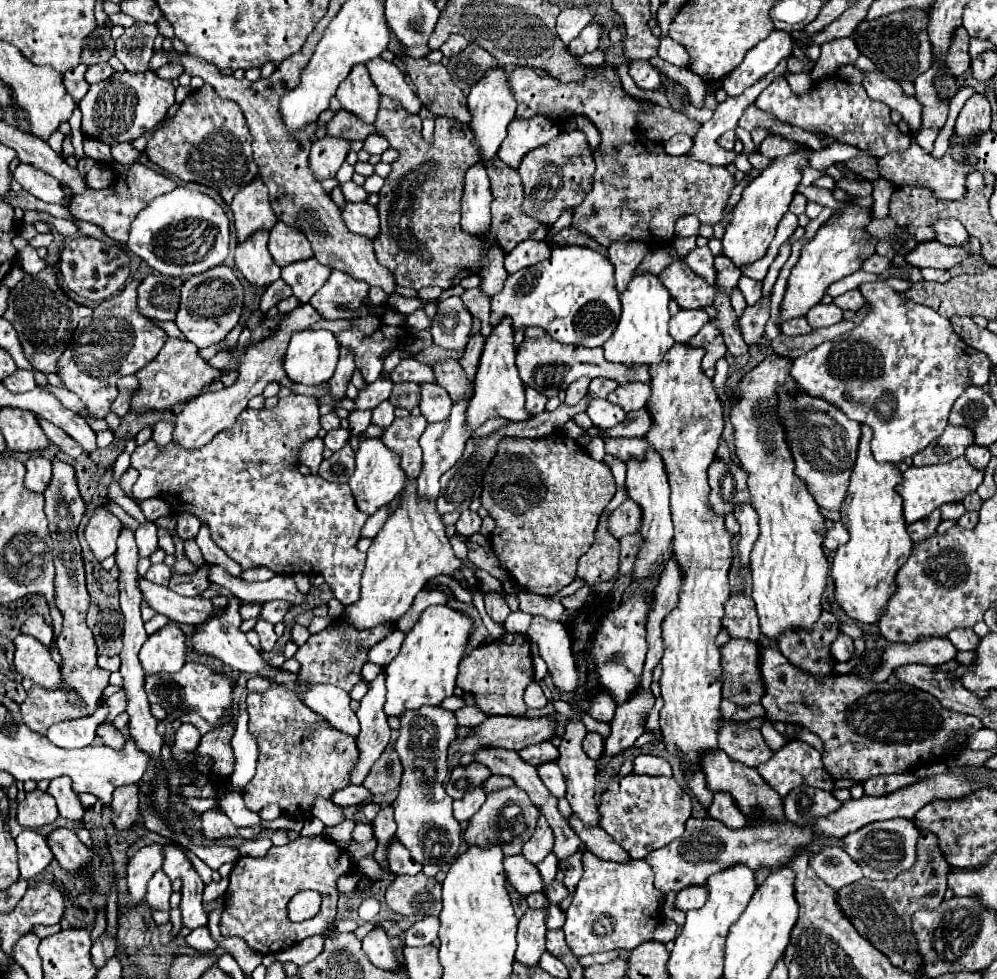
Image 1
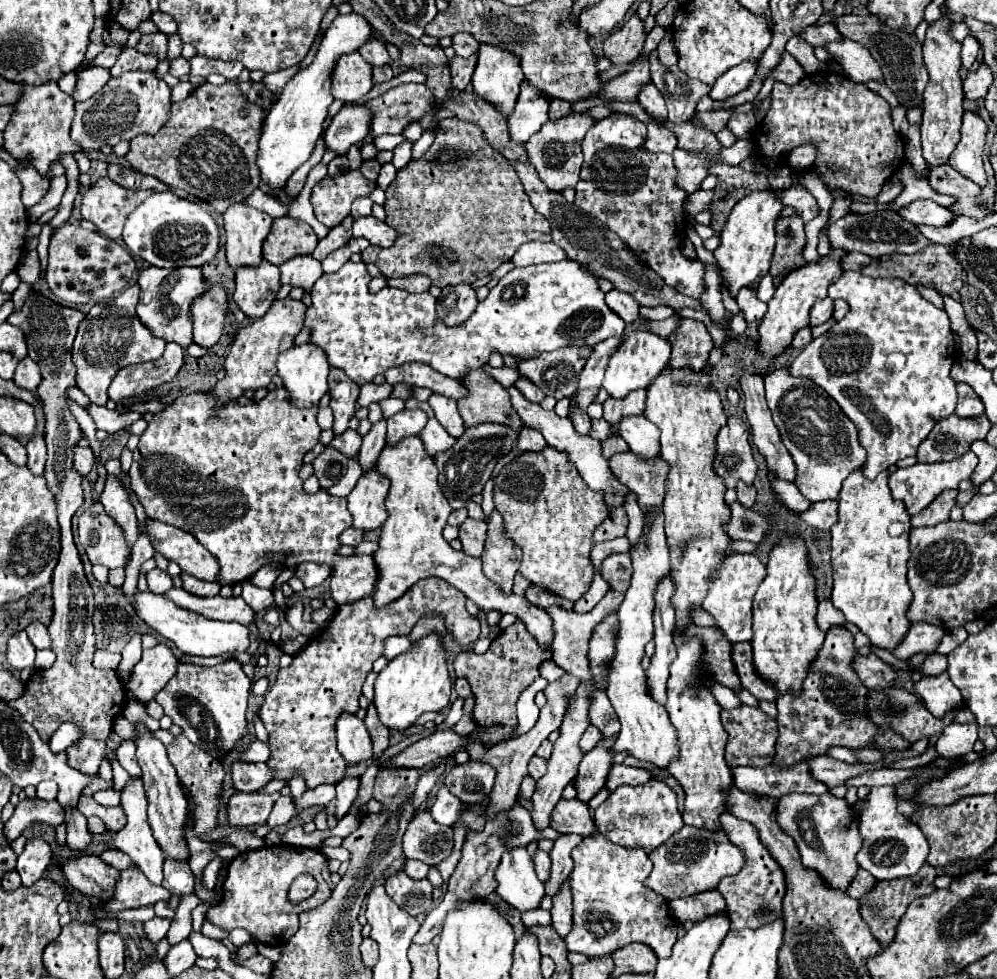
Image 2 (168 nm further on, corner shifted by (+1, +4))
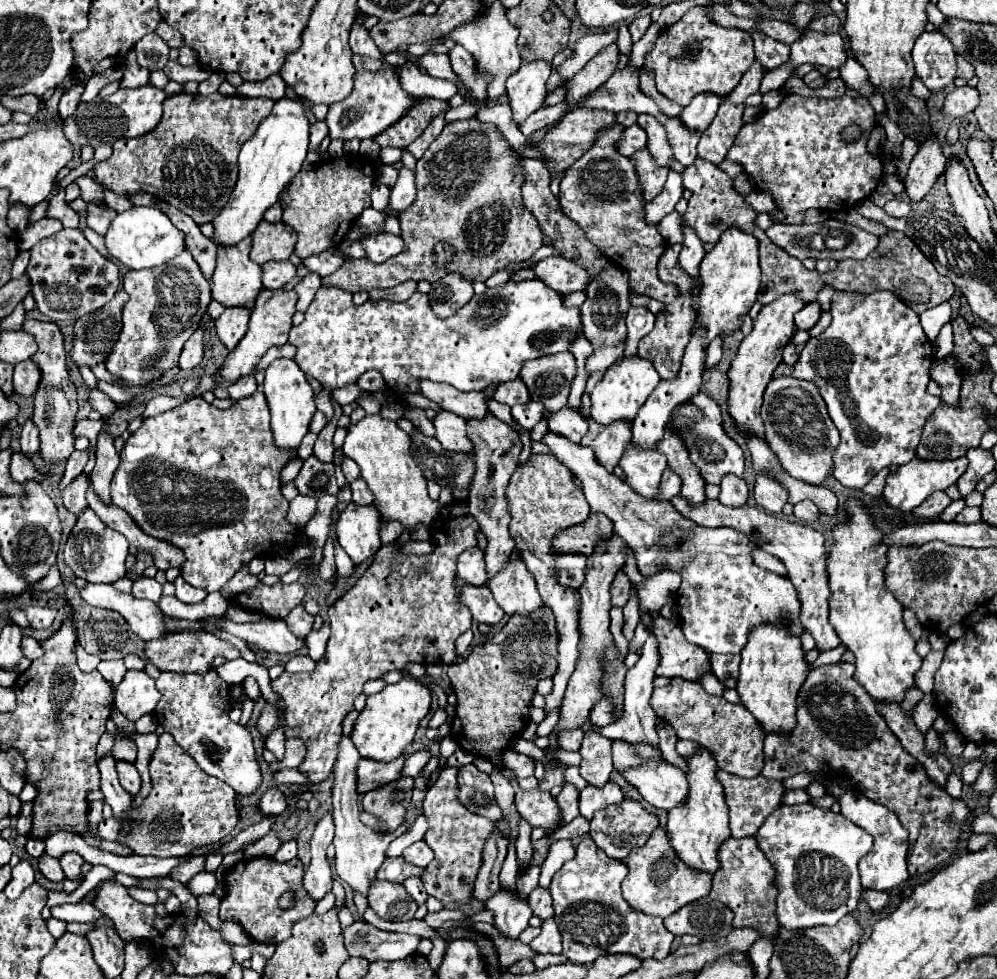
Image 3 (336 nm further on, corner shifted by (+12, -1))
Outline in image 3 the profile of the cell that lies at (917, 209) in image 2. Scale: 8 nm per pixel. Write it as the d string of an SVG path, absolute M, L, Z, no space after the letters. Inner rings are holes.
M893 199L893 201L887 201L883 209L891 217L905 217L905 215L911 213L911 203L909 201L903 201L903 199Z

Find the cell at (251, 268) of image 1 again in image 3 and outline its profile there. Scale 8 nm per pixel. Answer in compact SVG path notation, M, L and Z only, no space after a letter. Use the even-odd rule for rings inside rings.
M229 307L227 311L223 311L223 315L215 321L215 331L217 337L221 339L221 343L233 351L237 347L237 343L245 337L247 331L247 323L249 323L249 311L245 309L237 309L237 307Z

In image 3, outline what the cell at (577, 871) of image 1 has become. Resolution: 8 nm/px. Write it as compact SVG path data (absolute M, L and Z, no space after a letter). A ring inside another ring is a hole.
M553 919L541 925L541 935L529 945L535 953L561 953L561 935Z

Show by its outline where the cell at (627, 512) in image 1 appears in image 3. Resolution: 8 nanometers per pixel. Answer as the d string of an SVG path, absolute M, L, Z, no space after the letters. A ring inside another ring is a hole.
M589 513L583 525L567 527L553 537L553 553L581 553L591 555L597 539L607 539L613 535L613 523L605 515Z

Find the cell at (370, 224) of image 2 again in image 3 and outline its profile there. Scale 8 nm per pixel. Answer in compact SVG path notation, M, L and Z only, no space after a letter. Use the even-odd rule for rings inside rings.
M381 233L381 235L373 235L369 239L363 241L363 247L367 251L367 257L373 263L383 263L395 255L399 255L405 247L403 239L391 233Z

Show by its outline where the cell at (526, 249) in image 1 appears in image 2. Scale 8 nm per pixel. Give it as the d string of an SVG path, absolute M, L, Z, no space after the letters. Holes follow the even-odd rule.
M526 242L522 244L516 254L512 256L514 266L530 266L530 264L544 264L544 262L560 262L566 254L560 246L552 242Z

